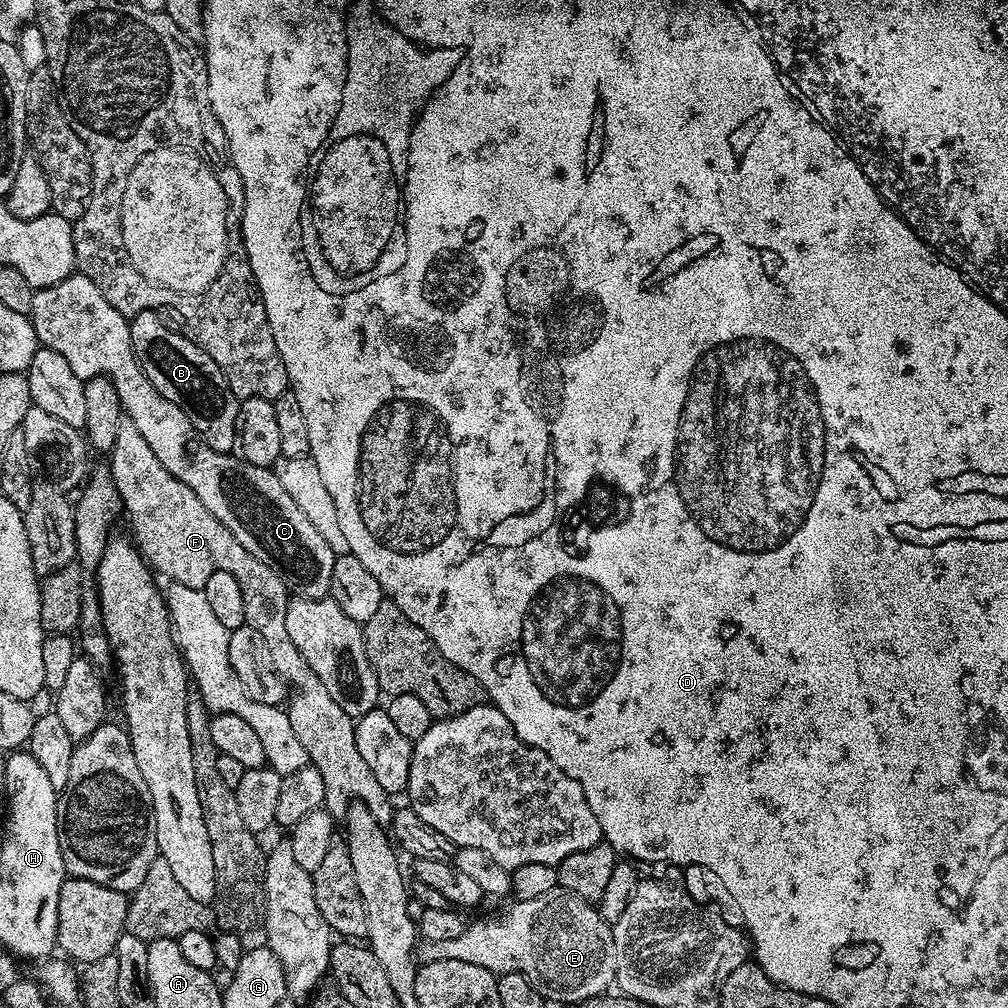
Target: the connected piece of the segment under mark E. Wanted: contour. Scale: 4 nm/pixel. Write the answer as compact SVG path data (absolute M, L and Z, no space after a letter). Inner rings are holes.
M559 886L550 890L550 894L529 900L516 900L513 905L505 916L500 916L497 920L476 920L473 924L469 923L456 938L425 943L423 959L471 962L474 966L482 966L497 974L520 972L549 1001L562 1000L569 1006L574 1006L579 1000L607 993L613 987L616 978L616 951L612 925L600 916L599 907Z

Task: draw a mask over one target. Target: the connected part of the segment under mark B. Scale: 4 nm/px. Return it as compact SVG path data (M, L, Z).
M139 312L131 317L129 330L132 350L146 378L162 398L180 406L190 418L199 439L215 452L231 453L238 444L240 401L230 390L224 372L194 342L169 326L157 313Z

